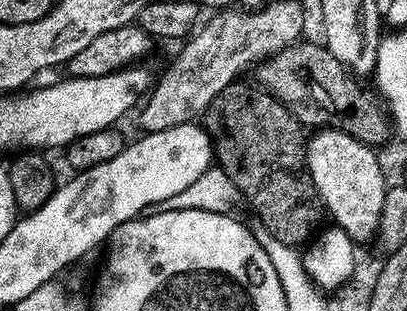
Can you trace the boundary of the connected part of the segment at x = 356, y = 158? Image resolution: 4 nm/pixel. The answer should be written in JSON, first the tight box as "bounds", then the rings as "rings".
{"bounds":[307,127,389,244],"rings":[[[333,127],[315,132],[307,140],[308,172],[320,195],[323,210],[332,214],[331,222],[341,227],[357,244],[364,243],[380,230],[382,205],[386,201],[389,184],[384,183],[380,159],[368,144],[358,141]]]}

